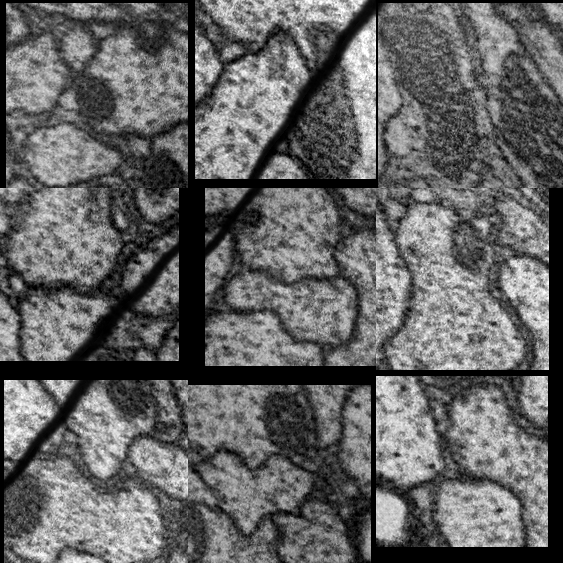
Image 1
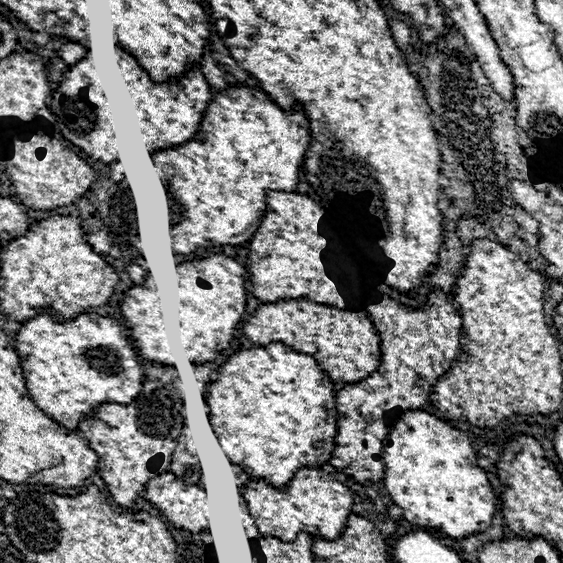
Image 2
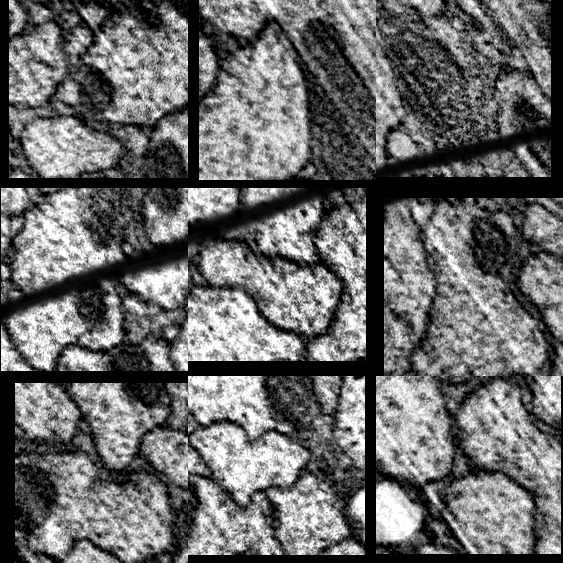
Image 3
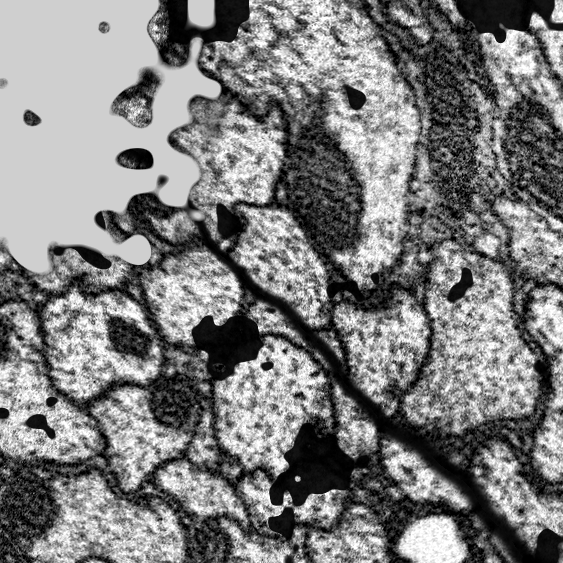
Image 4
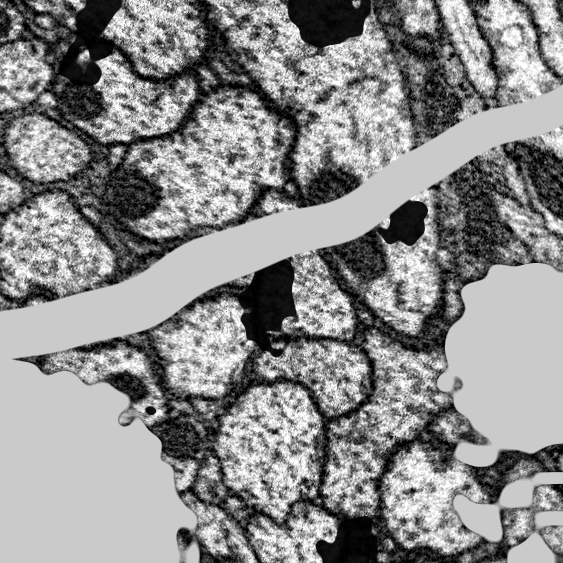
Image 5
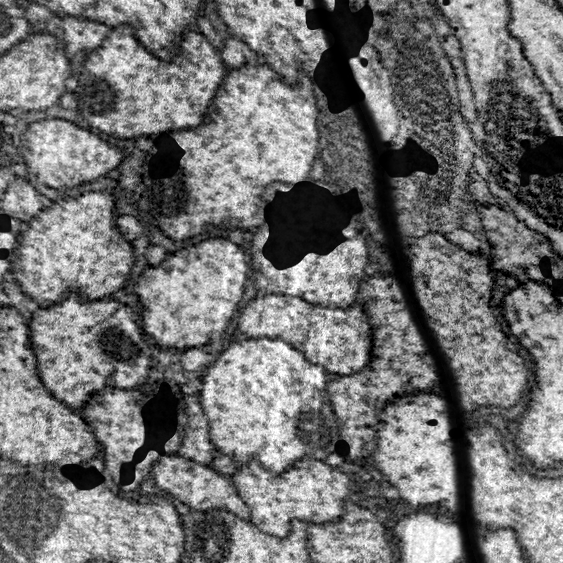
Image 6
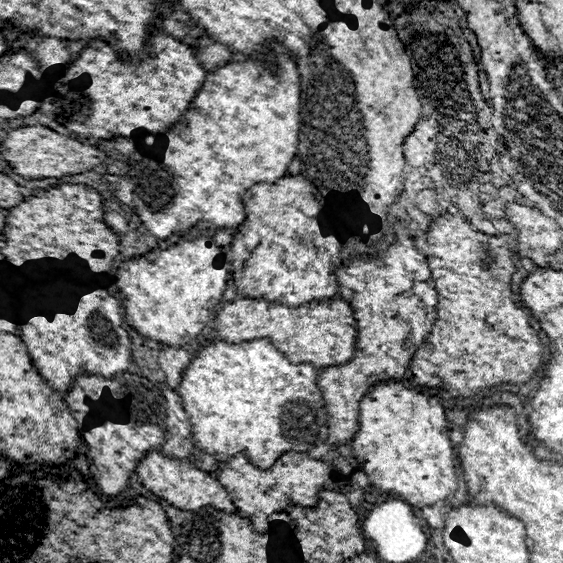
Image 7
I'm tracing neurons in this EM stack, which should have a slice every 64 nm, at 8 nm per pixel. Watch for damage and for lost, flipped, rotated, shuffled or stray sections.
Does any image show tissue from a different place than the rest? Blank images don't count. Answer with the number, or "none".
none

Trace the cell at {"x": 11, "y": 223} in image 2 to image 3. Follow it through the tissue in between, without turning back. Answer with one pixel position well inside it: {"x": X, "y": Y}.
{"x": 9, "y": 197}

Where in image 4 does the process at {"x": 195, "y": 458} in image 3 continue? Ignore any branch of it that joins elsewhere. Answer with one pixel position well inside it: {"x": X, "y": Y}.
{"x": 204, "y": 495}

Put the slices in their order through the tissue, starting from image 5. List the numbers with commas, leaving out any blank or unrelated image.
5, 2, 4, 6, 7, 1, 3

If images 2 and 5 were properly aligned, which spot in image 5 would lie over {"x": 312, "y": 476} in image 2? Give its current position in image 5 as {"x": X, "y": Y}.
{"x": 306, "y": 506}

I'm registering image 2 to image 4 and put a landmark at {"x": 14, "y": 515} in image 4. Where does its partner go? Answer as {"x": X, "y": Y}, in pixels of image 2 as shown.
{"x": 19, "y": 530}

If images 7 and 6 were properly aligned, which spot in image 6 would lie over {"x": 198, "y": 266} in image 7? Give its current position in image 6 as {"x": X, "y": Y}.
{"x": 216, "y": 258}

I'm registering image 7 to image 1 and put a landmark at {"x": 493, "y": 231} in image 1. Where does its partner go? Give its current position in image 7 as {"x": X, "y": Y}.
{"x": 512, "y": 240}

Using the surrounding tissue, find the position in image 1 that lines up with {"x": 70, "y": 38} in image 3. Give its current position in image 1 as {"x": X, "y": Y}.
{"x": 71, "y": 43}

